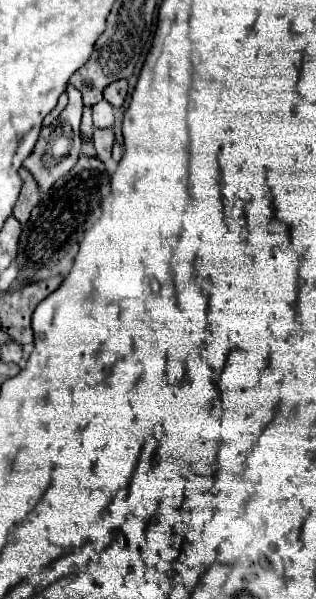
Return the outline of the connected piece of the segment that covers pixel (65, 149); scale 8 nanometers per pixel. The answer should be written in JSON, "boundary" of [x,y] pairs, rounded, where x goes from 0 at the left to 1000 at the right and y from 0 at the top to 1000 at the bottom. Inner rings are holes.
{"boundary":[[[215,142],[215,159],[222,159],[215,179],[184,192],[184,199],[171,199],[165,209],[133,212],[133,222],[127,222],[127,232],[120,232],[108,252],[76,269],[76,279],[108,292],[133,322],[146,322],[177,306],[177,299],[203,295],[241,275],[247,259],[253,259],[253,245],[259,245],[259,229],[253,229],[259,162],[253,162],[247,149],[234,149],[228,142]]]}

